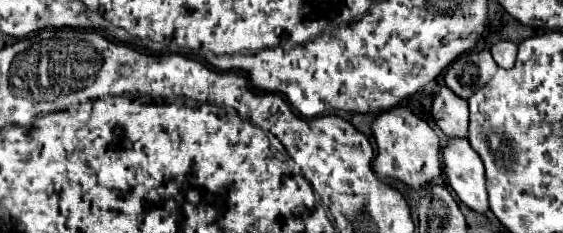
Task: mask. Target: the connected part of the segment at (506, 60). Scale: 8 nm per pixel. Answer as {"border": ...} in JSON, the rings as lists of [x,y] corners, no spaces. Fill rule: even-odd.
{"border":[[[500,40],[498,44],[494,44],[490,48],[490,52],[492,52],[492,56],[494,56],[494,60],[496,60],[496,64],[500,68],[512,68],[514,62],[516,62],[518,46],[514,42],[510,42],[510,40]]]}

